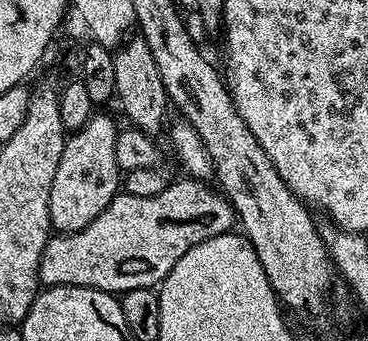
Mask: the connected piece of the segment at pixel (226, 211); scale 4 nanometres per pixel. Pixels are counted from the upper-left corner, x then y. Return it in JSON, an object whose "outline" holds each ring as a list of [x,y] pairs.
{"outline":[[[172,180],[167,188],[157,195],[148,197],[120,192],[109,203],[109,207],[105,207],[105,211],[101,211],[101,215],[97,215],[97,219],[89,223],[89,227],[76,233],[60,233],[48,237],[39,264],[40,282],[47,287],[80,285],[116,295],[134,289],[155,289],[162,285],[169,271],[173,271],[177,259],[185,255],[185,251],[197,247],[197,243],[205,243],[205,239],[213,239],[222,233],[232,232],[237,221],[234,207],[222,192],[214,188],[211,190],[210,184],[201,181],[182,180]]]}

